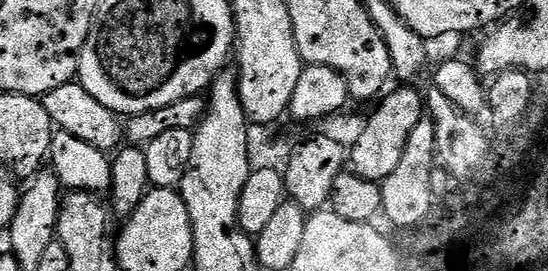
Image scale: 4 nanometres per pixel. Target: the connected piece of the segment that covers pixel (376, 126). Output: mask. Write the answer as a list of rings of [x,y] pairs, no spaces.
[[[408,84],[399,88],[401,90],[389,89],[375,103],[376,111],[361,128],[356,143],[350,146],[351,173],[368,182],[383,183],[384,178],[390,176],[394,168],[398,168],[398,160],[402,160],[402,152],[406,152],[406,140],[410,140],[410,132],[414,132],[422,117],[422,94],[412,90],[416,88]]]

